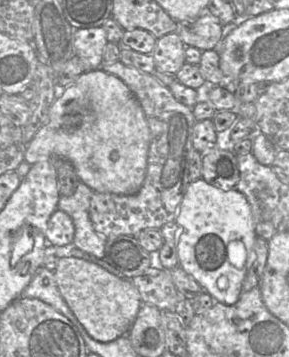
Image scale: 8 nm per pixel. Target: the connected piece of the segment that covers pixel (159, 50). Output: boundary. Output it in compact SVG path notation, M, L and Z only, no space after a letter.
M174 32L156 40L151 55L155 69L165 74L176 74L185 63L185 44Z

